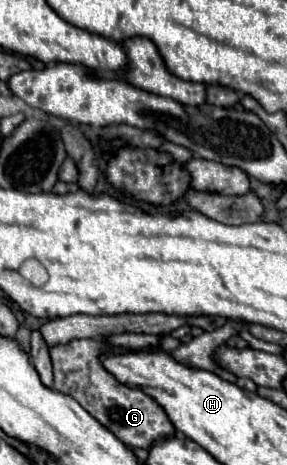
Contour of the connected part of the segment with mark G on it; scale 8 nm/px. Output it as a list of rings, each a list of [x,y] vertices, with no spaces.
[[[70,341],[70,345],[54,345],[50,349],[54,365],[52,389],[74,397],[94,419],[98,419],[110,433],[114,433],[124,445],[148,449],[162,437],[176,435],[174,425],[166,417],[164,409],[140,389],[130,389],[118,383],[98,361],[98,355],[108,347],[104,341]]]

